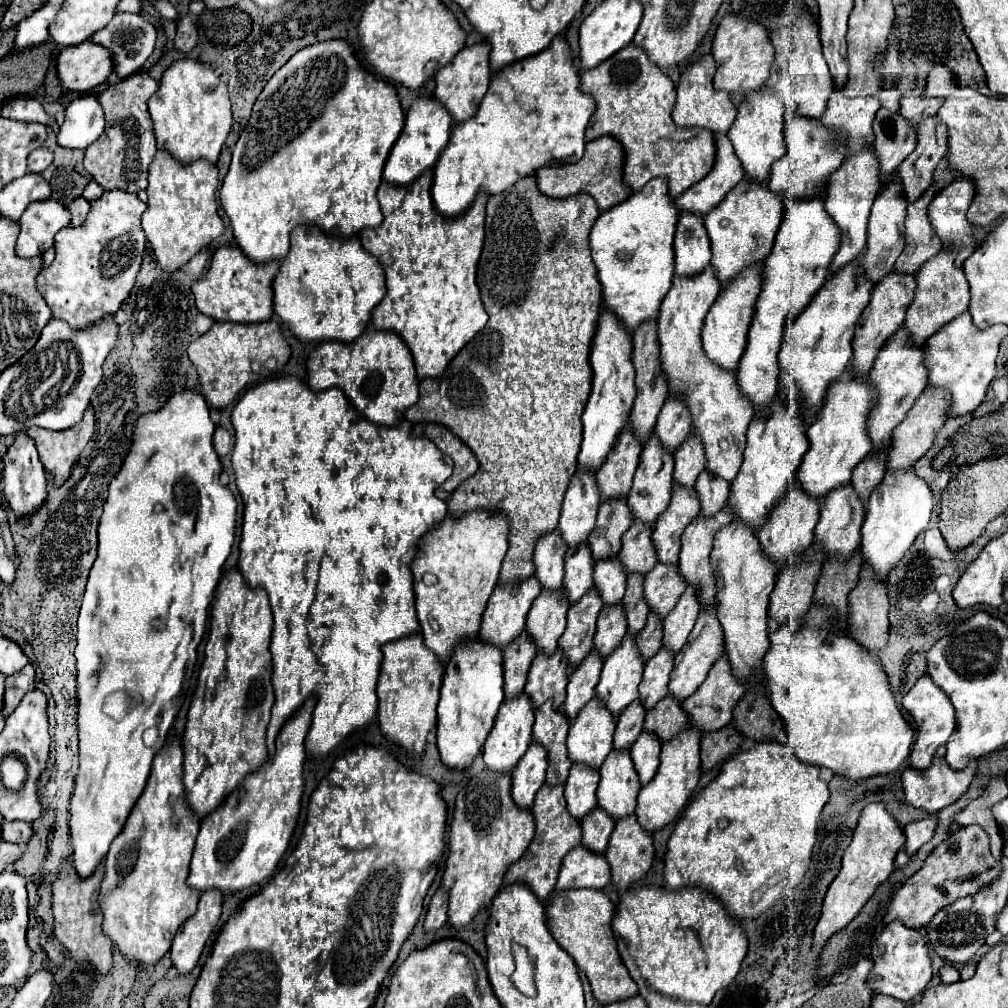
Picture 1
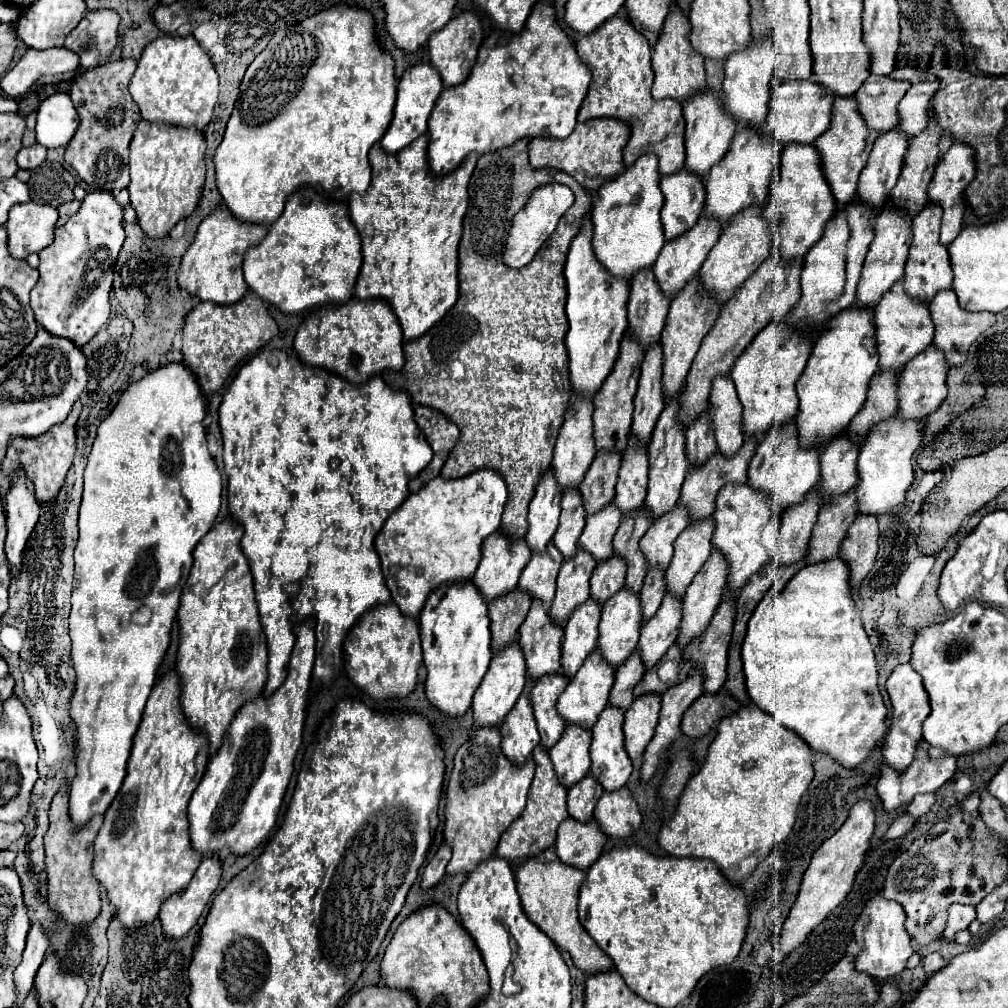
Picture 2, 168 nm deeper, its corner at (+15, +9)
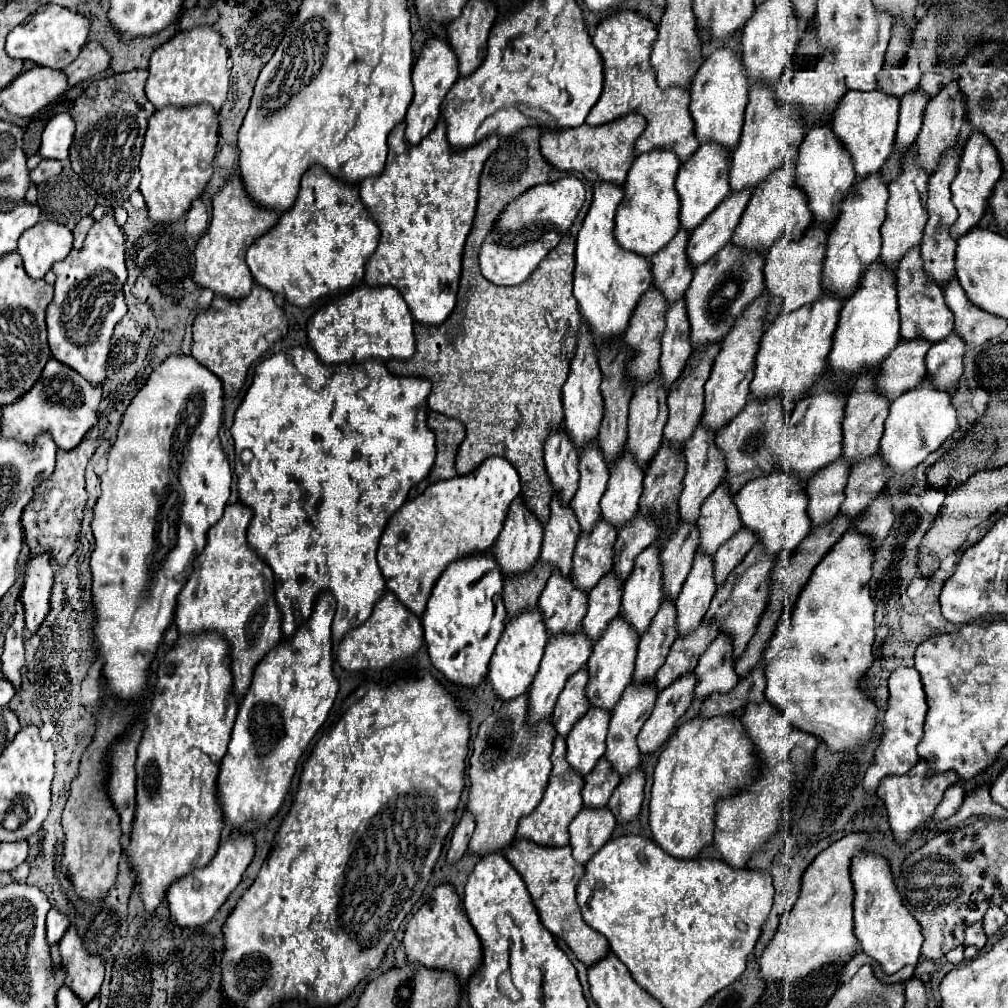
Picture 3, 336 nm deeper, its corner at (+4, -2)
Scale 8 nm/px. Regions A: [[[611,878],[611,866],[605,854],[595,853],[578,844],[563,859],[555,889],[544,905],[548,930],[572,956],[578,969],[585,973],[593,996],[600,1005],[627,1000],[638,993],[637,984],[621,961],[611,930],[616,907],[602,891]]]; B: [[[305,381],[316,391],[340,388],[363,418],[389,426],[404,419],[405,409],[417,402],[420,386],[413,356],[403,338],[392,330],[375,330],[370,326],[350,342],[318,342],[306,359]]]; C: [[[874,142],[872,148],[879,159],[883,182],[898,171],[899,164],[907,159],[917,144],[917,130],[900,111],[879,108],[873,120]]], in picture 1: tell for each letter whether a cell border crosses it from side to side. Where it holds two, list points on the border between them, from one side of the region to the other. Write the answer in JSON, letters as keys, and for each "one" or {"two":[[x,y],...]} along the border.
{"A":{"two":[[555,889],[593,887],[601,890]]},"B":"one","C":"one"}

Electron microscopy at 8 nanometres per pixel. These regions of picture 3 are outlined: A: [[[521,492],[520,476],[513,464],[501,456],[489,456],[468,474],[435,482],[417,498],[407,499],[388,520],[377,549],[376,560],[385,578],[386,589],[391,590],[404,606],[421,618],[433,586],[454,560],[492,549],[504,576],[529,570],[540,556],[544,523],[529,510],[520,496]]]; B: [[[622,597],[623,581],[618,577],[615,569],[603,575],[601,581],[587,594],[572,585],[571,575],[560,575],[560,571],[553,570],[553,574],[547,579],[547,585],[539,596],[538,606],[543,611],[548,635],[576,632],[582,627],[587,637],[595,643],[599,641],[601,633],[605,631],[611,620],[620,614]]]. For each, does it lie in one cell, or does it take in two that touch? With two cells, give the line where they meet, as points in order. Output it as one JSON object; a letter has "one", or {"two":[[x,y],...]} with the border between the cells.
{"A":{"two":[[519,495],[510,502],[502,522],[502,527],[492,548]]},"B":{"two":[[587,594],[587,609],[580,621],[580,626]]}}

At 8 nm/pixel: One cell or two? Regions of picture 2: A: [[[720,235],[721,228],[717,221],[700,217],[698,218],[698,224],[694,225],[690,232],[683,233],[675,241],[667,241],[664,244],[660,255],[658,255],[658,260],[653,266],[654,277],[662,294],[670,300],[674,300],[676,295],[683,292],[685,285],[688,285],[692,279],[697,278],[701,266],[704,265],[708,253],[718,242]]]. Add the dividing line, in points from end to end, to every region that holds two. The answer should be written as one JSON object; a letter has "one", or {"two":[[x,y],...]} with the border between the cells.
{"A":"one"}

